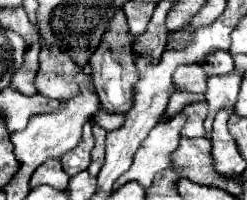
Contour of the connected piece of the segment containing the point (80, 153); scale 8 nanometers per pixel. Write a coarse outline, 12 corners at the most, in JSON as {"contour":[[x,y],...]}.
{"contour":[[86,122],[82,140],[62,156],[68,176],[88,168],[94,148],[92,124]]}

